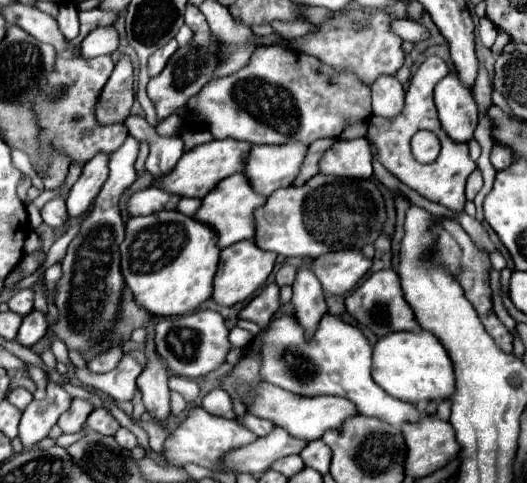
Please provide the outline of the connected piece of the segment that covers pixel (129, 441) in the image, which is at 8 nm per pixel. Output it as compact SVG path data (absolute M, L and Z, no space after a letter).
M119 428L117 434L115 434L115 440L119 442L119 446L123 446L123 448L127 448L127 450L131 450L131 448L137 446L135 434L133 434L131 430L127 430L127 428Z

